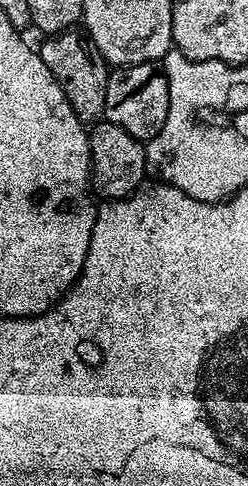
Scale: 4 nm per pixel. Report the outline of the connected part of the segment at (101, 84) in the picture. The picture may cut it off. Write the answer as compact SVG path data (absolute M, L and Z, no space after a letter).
M81 30L58 32L42 40L45 41L39 44L39 51L43 62L47 62L47 70L55 74L55 82L59 82L67 102L71 102L71 110L75 110L75 114L83 122L102 119L105 114L107 82L111 68L105 63L92 40Z

